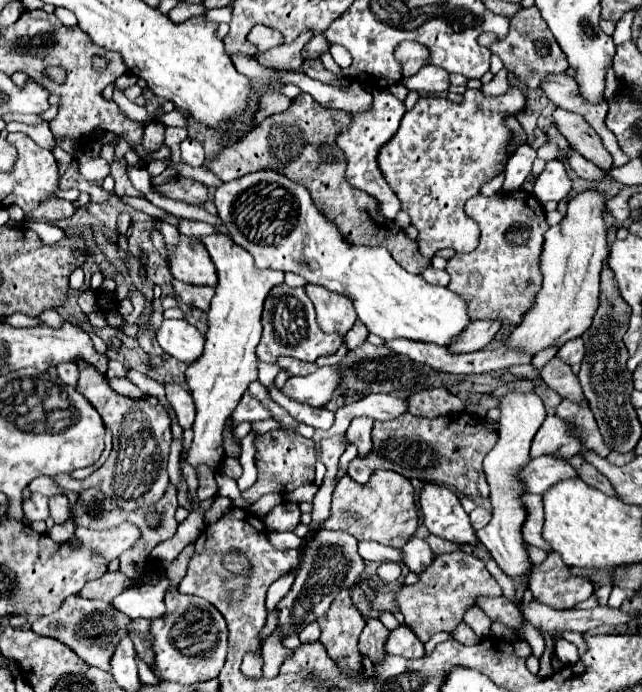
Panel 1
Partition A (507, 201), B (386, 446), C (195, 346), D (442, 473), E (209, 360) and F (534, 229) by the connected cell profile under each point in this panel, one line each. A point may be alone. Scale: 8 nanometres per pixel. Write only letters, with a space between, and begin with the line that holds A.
A F
B D
C
E

